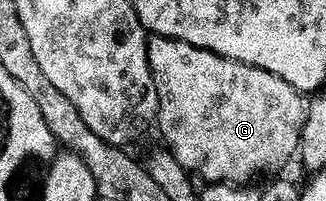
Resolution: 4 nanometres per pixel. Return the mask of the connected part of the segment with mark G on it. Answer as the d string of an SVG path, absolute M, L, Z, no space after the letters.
M152 38L147 44L147 56L159 94L157 131L167 142L164 143L166 150L177 157L192 176L200 175L207 185L247 185L258 175L275 171L291 158L296 158L303 138L305 99L297 89L293 89L293 85L289 85L289 81L273 73L265 73L265 69L226 59L176 39Z

